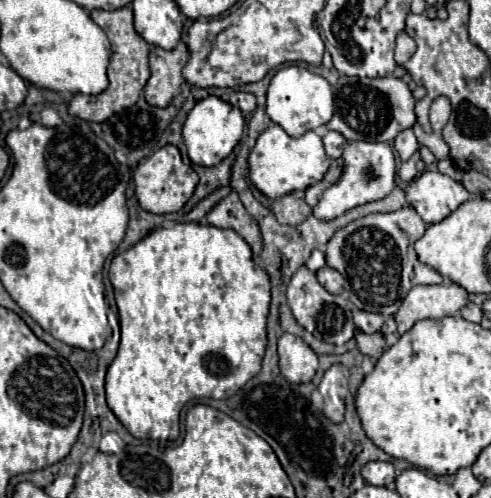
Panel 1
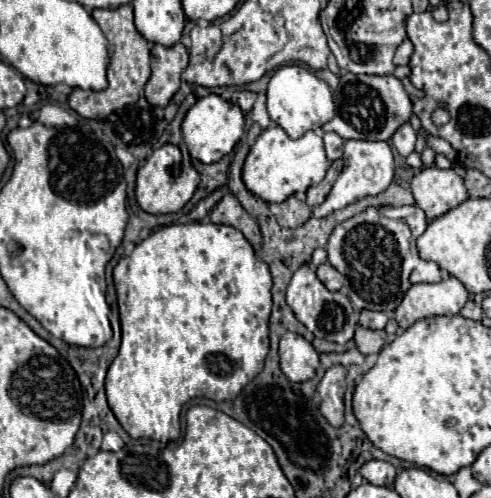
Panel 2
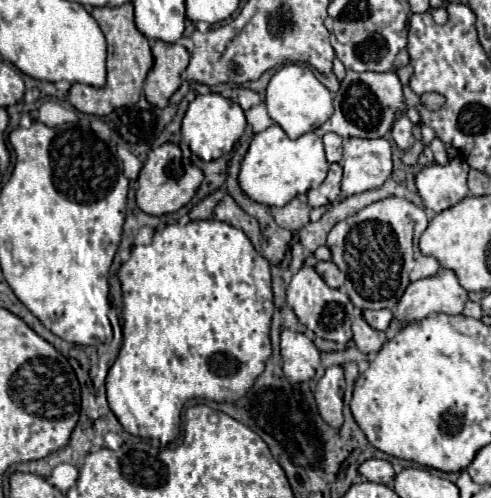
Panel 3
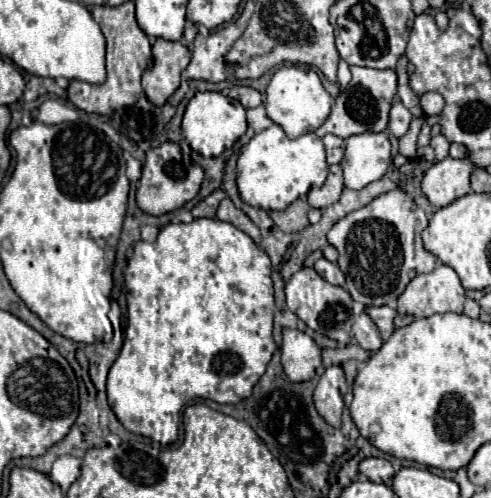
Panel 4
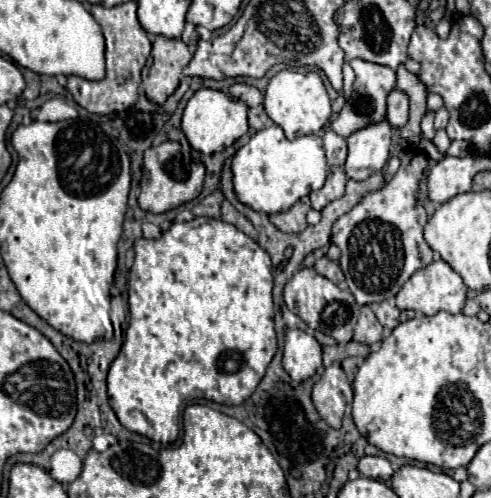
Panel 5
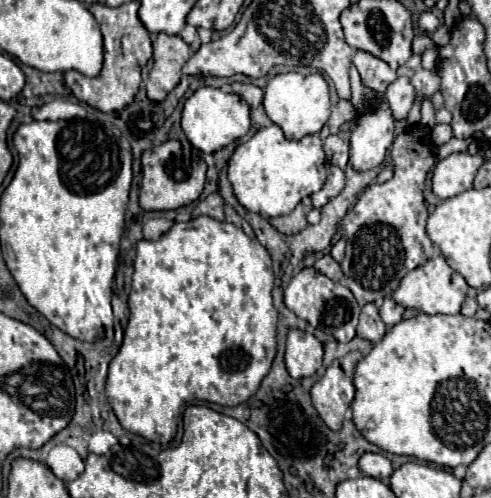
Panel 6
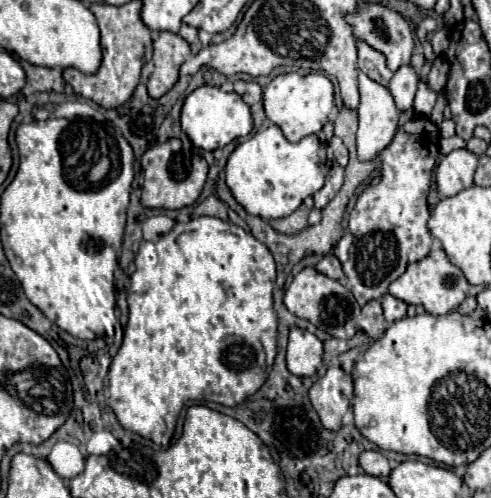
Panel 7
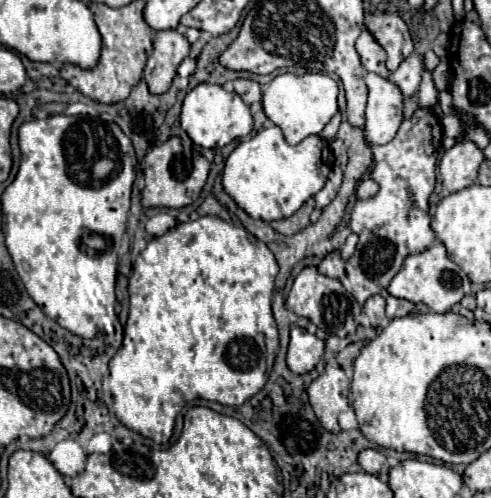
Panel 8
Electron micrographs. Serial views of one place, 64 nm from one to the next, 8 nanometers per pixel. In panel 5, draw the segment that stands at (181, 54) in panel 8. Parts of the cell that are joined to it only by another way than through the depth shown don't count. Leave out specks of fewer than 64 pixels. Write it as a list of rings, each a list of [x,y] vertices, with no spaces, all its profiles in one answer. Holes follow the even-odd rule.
[[[156,36],[152,42],[152,66],[144,80],[144,92],[150,102],[164,104],[178,88],[182,68],[192,60],[192,52],[182,40]]]

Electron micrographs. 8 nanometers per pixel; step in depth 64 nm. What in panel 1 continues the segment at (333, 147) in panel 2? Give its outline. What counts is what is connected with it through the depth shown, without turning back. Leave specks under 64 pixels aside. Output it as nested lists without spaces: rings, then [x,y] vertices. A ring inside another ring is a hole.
[[[328,132],[323,138],[323,144],[326,154],[330,158],[340,158],[342,156],[342,148],[346,144],[346,138],[340,132]]]

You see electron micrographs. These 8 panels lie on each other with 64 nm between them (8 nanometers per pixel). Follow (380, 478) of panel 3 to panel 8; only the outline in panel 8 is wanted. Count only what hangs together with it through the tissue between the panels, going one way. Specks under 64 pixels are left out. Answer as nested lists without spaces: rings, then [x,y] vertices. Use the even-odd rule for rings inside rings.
[[[362,450],[360,456],[358,456],[358,464],[368,472],[368,474],[374,474],[378,476],[380,480],[388,480],[388,460],[384,454],[380,454],[378,450]]]

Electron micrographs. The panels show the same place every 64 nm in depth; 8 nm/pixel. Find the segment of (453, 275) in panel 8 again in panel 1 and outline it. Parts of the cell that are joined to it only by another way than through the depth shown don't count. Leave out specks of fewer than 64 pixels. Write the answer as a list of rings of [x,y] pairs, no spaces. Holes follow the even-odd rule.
[[[454,282],[440,286],[414,286],[396,312],[398,334],[408,332],[418,320],[454,316],[464,304],[468,304],[468,292]]]

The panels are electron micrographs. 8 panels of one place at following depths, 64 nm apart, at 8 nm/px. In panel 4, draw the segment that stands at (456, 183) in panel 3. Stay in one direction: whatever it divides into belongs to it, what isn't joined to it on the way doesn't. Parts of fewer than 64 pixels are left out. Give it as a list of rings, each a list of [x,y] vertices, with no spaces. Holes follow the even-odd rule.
[[[448,156],[446,160],[432,164],[422,174],[420,188],[434,208],[444,208],[452,204],[456,198],[466,196],[470,192],[472,170],[474,164],[468,158],[454,160]]]

